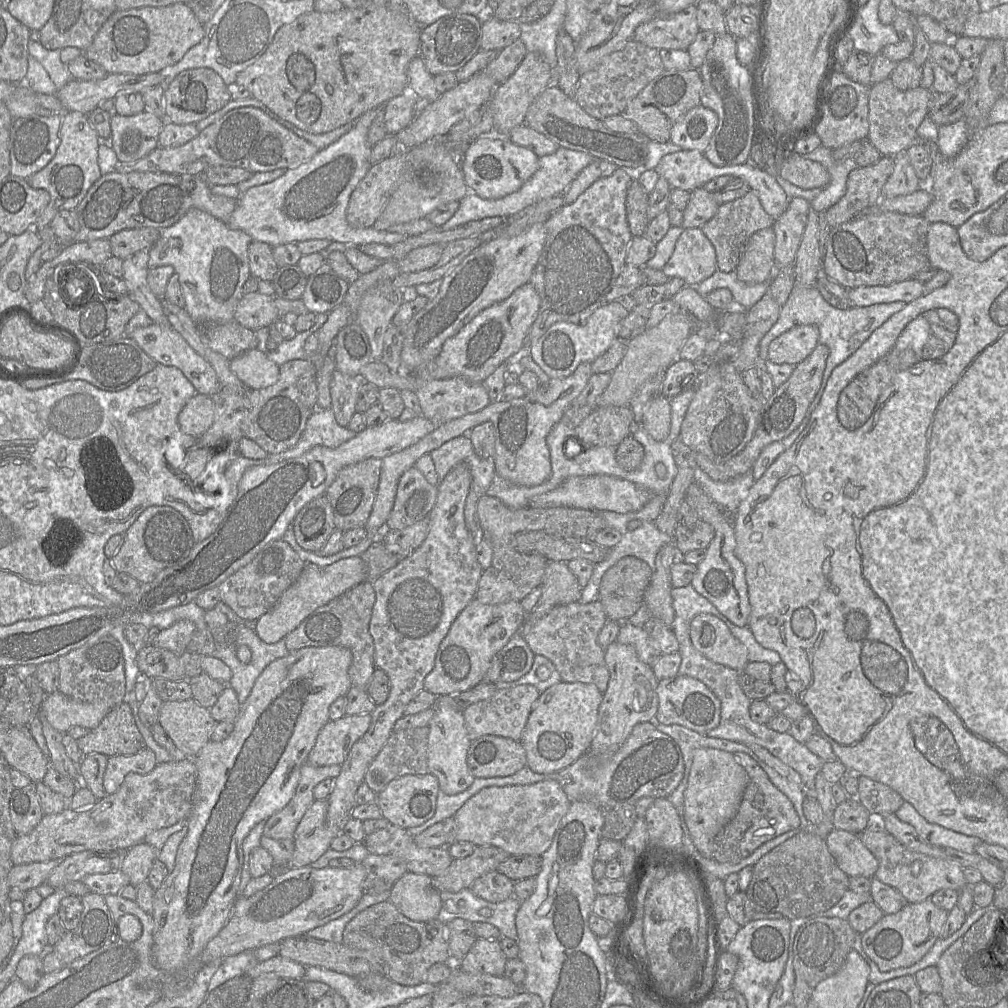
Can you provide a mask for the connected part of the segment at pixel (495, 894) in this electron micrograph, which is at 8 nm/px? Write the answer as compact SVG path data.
M495 870L474 880L470 890L488 902L499 903L514 896L514 884L513 880Z

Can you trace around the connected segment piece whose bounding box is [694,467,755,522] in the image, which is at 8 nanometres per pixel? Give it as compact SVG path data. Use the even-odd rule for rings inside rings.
M696 467L694 482L700 485L724 511L732 511L730 520L733 522L736 509L754 484L755 479L752 472L748 471L728 481L716 481L701 468Z

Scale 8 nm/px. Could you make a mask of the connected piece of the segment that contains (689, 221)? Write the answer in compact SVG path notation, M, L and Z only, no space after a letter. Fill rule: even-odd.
M699 187L690 192L688 205L683 213L682 227L701 228L717 212L719 204L714 200L713 193L704 187Z

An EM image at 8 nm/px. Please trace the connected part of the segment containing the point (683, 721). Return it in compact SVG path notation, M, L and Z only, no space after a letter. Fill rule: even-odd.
M677 675L674 678L663 679L656 688L658 710L656 720L665 725L678 724L701 735L716 728L720 723L720 701L713 692L701 681Z

